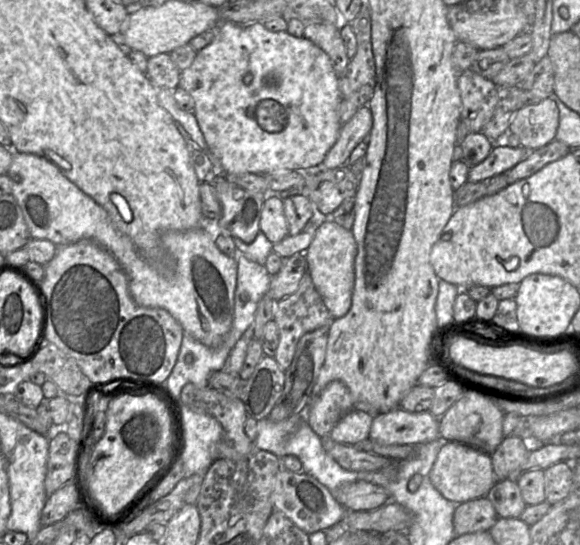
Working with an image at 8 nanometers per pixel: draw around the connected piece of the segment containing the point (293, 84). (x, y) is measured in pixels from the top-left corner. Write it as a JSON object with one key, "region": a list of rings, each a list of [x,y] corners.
{"region":[[[220,22],[213,41],[197,52],[189,68],[181,71],[178,87],[186,90],[195,101],[194,115],[206,140],[207,152],[217,163],[219,174],[267,174],[280,170],[309,172],[321,170],[323,160],[336,143],[342,127],[338,114],[338,106],[342,100],[340,78],[328,54],[305,37],[295,37],[286,31],[272,32],[266,29],[263,23],[239,25],[234,22]]]}

